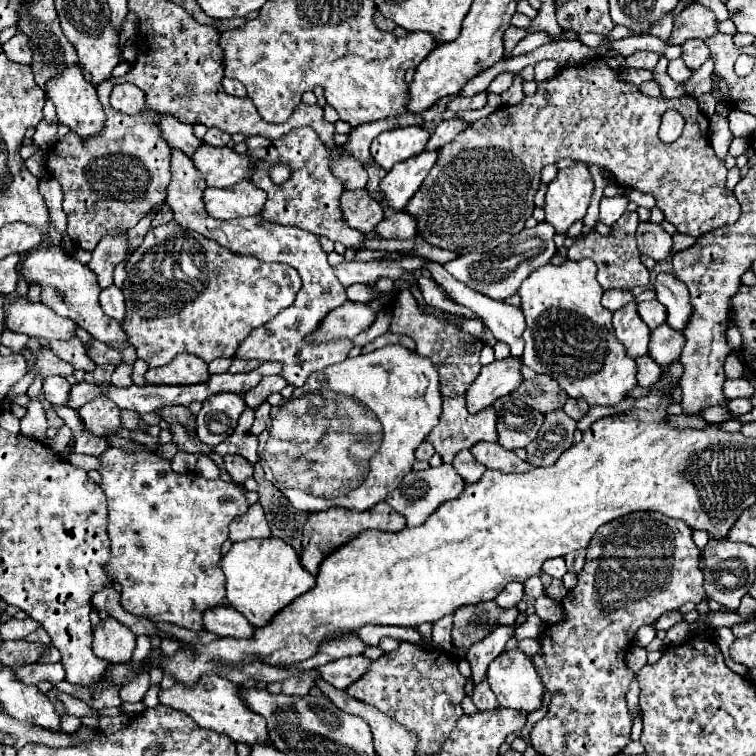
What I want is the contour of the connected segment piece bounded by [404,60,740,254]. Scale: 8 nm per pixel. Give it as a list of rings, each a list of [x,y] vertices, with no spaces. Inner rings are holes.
[[[590,60],[580,66],[560,68],[552,80],[538,84],[534,96],[524,96],[524,100],[514,106],[500,106],[490,116],[460,132],[460,136],[438,152],[436,164],[404,210],[418,218],[418,232],[428,244],[458,254],[488,252],[518,234],[532,216],[542,168],[562,158],[572,158],[602,166],[624,188],[652,194],[664,218],[672,222],[680,234],[702,236],[704,232],[734,224],[740,216],[740,202],[734,198],[734,192],[726,188],[728,170],[724,160],[714,154],[708,136],[710,120],[700,110],[696,98],[688,94],[674,100],[664,96],[650,98],[642,94],[636,84],[620,80],[620,72],[608,68],[604,60]],[[666,110],[680,112],[686,122],[684,132],[672,144],[664,144],[658,136],[660,118]]]

